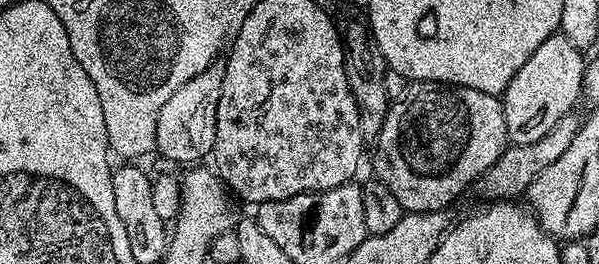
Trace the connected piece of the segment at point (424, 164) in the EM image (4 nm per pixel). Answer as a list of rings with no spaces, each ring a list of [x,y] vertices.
[[[415,81],[408,86],[408,99],[397,99],[390,104],[389,110],[386,111],[386,118],[383,119],[379,132],[376,134],[377,154],[373,157],[373,169],[376,180],[382,181],[384,185],[391,191],[391,195],[395,195],[399,199],[402,210],[405,213],[440,213],[448,210],[449,204],[464,191],[465,188],[472,186],[477,178],[489,170],[499,159],[499,155],[503,155],[505,146],[510,144],[507,135],[507,123],[505,122],[505,107],[500,96],[492,93],[484,93],[483,91],[475,91],[471,87],[463,87],[462,85],[447,85],[443,81]]]

